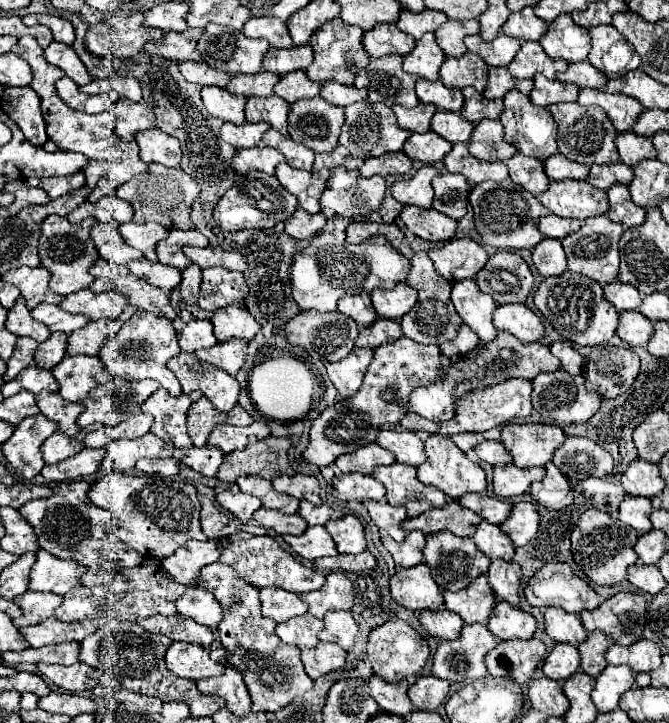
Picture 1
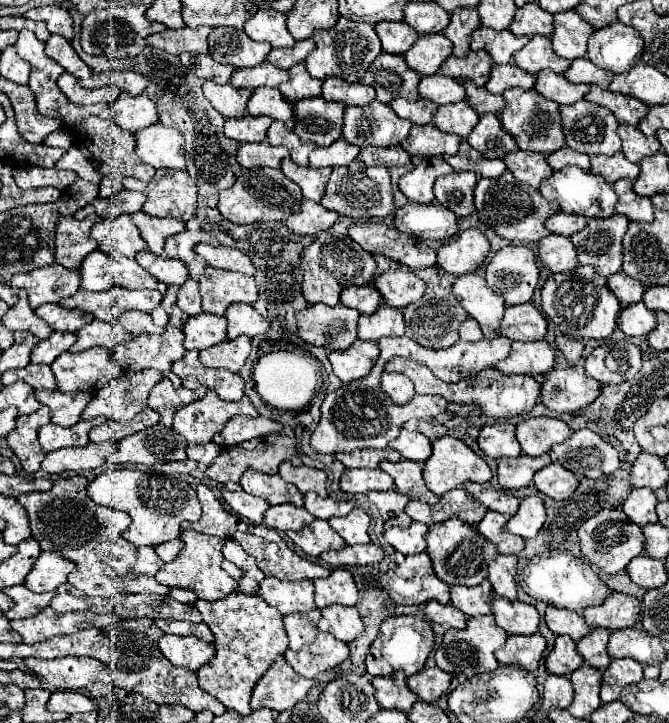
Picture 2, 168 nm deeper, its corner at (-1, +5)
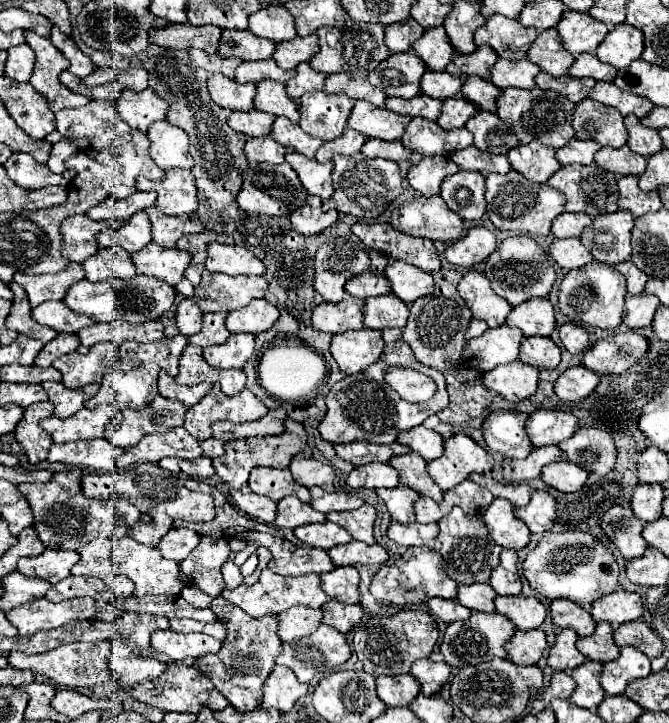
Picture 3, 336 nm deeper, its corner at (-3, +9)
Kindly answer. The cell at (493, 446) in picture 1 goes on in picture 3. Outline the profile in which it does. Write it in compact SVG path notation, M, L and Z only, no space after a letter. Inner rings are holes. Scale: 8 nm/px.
M494 410L482 422L482 432L488 448L506 458L526 458L532 450L526 434L528 414L514 410Z

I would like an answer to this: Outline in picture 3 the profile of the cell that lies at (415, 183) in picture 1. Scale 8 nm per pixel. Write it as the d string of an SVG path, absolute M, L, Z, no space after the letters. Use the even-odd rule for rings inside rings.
M432 156L422 158L416 166L408 172L408 182L414 190L418 190L422 196L430 198L434 194L440 194L440 184L446 176L456 174L458 166L446 158L446 156Z

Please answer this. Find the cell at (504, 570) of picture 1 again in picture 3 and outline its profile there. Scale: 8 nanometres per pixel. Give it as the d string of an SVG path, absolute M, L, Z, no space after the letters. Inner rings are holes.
M502 550L500 564L492 570L490 584L500 596L520 596L522 582L518 576L518 554L516 550Z

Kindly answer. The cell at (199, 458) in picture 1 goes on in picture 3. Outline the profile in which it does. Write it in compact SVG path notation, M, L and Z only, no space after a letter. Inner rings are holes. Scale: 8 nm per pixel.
M208 438L204 442L200 442L206 458L218 458L220 454L224 454L224 442L222 440L216 440L216 438Z

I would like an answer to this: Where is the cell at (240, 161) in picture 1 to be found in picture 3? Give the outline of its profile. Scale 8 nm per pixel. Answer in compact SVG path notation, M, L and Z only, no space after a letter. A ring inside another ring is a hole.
M264 136L264 138L248 138L246 146L244 146L246 158L252 166L260 164L260 162L270 162L270 164L282 164L284 162L284 154L290 152L288 148L284 148L282 144L278 144L274 138Z

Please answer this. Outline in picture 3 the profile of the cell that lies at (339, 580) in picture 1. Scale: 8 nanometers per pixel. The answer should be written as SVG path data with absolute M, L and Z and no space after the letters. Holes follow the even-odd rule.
M336 566L332 572L326 572L320 578L324 592L330 594L334 600L344 604L360 602L360 592L358 592L360 574L354 566Z

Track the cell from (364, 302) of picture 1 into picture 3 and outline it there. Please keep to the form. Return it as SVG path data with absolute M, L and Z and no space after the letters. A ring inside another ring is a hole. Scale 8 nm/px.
M364 272L346 282L346 292L356 296L356 298L372 298L372 296L382 296L390 294L390 282L384 274L374 274L374 272Z

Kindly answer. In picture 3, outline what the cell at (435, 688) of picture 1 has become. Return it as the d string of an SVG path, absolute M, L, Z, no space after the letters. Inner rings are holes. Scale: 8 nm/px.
M416 660L412 666L412 676L420 682L422 694L432 696L438 694L440 688L450 678L450 666L446 662L432 662L432 660Z

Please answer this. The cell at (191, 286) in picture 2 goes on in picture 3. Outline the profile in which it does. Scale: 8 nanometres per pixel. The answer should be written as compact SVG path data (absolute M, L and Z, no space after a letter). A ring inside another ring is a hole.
M184 298L176 306L176 326L178 326L178 332L186 338L190 338L192 334L196 334L200 330L202 312L198 310L198 306L192 298Z

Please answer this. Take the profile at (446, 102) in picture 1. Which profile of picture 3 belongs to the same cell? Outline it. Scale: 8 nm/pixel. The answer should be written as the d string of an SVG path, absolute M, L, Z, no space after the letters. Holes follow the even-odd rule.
M424 72L422 80L420 80L420 88L424 94L444 100L444 98L452 98L460 92L462 88L462 80L456 76L450 76L448 72Z

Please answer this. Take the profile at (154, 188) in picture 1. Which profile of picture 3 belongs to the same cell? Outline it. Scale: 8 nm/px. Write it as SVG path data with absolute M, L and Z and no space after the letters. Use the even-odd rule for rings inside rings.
M184 168L168 170L166 176L156 182L140 176L136 180L136 188L154 190L158 194L156 208L164 214L182 216L182 214L192 214L198 208L194 176L190 170L184 170Z

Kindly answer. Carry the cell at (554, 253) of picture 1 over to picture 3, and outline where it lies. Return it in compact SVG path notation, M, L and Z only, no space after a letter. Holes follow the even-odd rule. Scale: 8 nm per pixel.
M568 238L568 240L554 240L550 244L550 256L558 266L564 270L574 270L590 264L594 258L588 252L588 248L578 240L578 238Z

